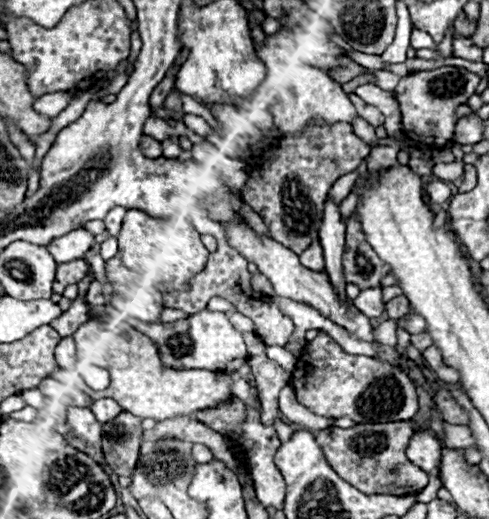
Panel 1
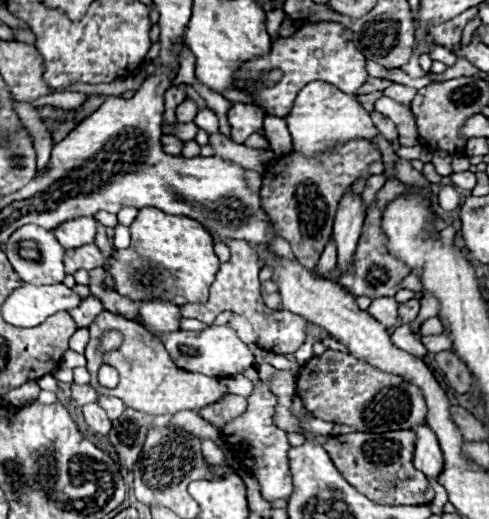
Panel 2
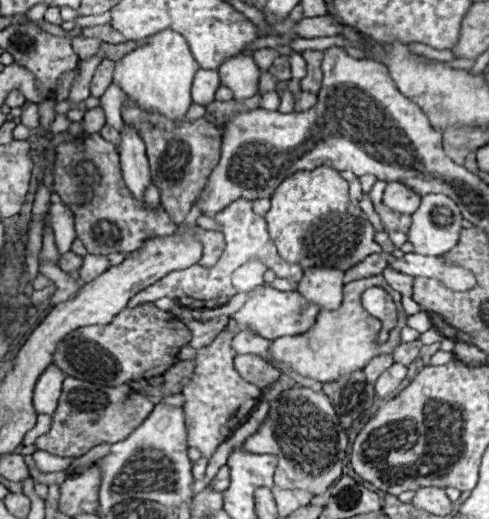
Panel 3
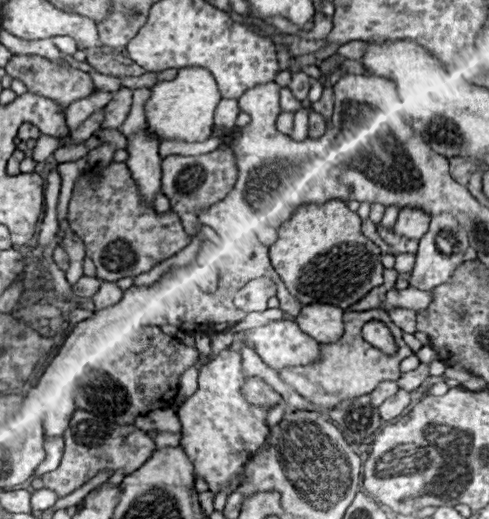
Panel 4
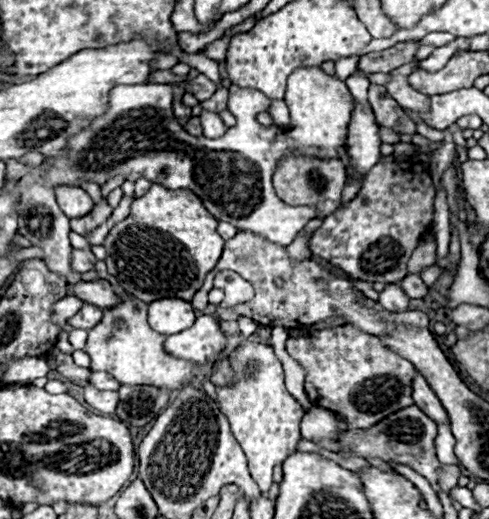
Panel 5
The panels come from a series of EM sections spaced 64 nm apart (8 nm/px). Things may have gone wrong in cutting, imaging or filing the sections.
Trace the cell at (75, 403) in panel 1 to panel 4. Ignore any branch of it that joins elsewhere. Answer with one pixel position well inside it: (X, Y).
(409, 381)

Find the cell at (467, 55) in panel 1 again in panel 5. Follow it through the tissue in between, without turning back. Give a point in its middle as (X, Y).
(477, 9)

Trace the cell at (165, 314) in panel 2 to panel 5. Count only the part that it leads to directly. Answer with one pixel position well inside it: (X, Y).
(167, 317)

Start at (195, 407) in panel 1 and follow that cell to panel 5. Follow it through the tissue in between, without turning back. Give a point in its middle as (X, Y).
(135, 355)

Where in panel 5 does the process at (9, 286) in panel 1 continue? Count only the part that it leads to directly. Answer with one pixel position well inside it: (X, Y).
(41, 220)

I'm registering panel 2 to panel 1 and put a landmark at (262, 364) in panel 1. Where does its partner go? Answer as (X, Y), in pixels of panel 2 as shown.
(271, 374)

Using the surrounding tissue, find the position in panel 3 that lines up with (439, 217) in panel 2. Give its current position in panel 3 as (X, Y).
(49, 171)

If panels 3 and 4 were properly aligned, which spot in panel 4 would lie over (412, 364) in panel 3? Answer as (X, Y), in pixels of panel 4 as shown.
(414, 394)

